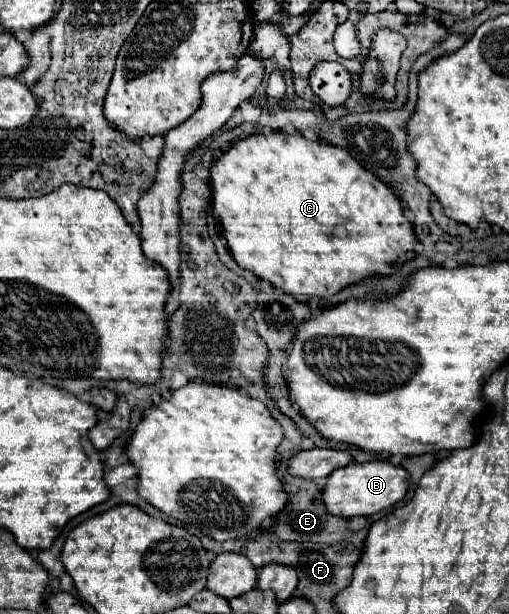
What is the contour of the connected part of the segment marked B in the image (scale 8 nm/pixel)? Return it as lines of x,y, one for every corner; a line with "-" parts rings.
372,460
364,464
348,464
332,472
326,478
320,496
330,514
350,518
350,516
370,516
380,510
386,510
396,502
400,502
406,490
408,490
408,474
404,468
392,466
384,460

